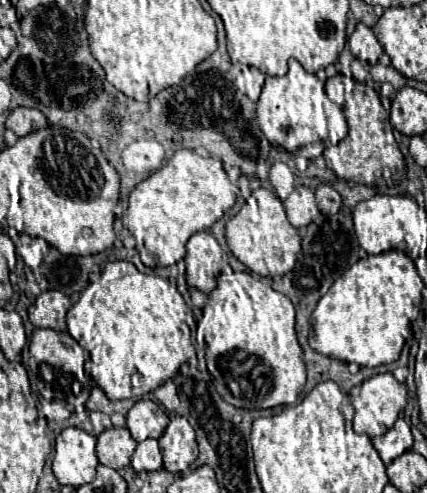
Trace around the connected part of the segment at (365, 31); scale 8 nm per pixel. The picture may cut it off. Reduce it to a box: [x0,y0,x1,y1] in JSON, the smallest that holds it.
[348,23,382,65]

